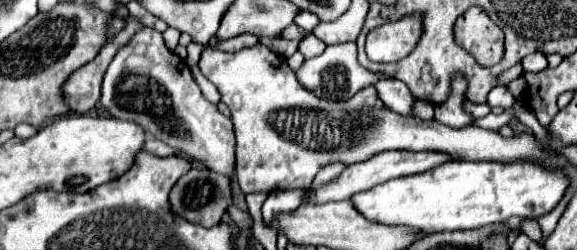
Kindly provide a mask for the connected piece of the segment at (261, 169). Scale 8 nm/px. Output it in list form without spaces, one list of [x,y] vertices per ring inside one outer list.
[[[261,43],[237,53],[205,49],[199,59],[199,69],[217,87],[221,101],[231,111],[237,137],[235,175],[243,193],[309,189],[317,171],[329,163],[341,161],[353,165],[391,149],[443,151],[463,161],[509,163],[525,157],[547,167],[557,165],[557,155],[541,149],[539,141],[529,131],[505,139],[495,131],[471,125],[451,129],[433,119],[421,121],[419,117],[403,117],[383,105],[375,87],[365,87],[347,101],[321,99],[299,85],[287,61]]]

